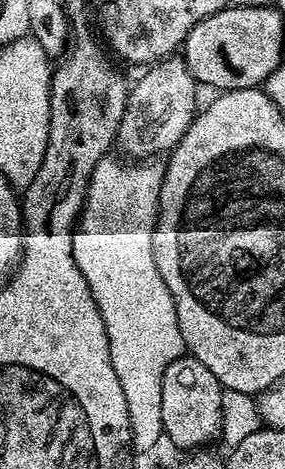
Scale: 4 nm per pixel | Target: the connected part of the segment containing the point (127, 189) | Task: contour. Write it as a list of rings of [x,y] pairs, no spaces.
[[[106,156],[94,168],[72,236],[74,260],[89,283],[105,322],[110,360],[129,406],[132,449],[139,453],[162,441],[161,390],[165,370],[184,355],[186,348],[172,292],[157,268],[154,254],[153,233],[159,217],[164,165],[155,160],[119,160]]]

